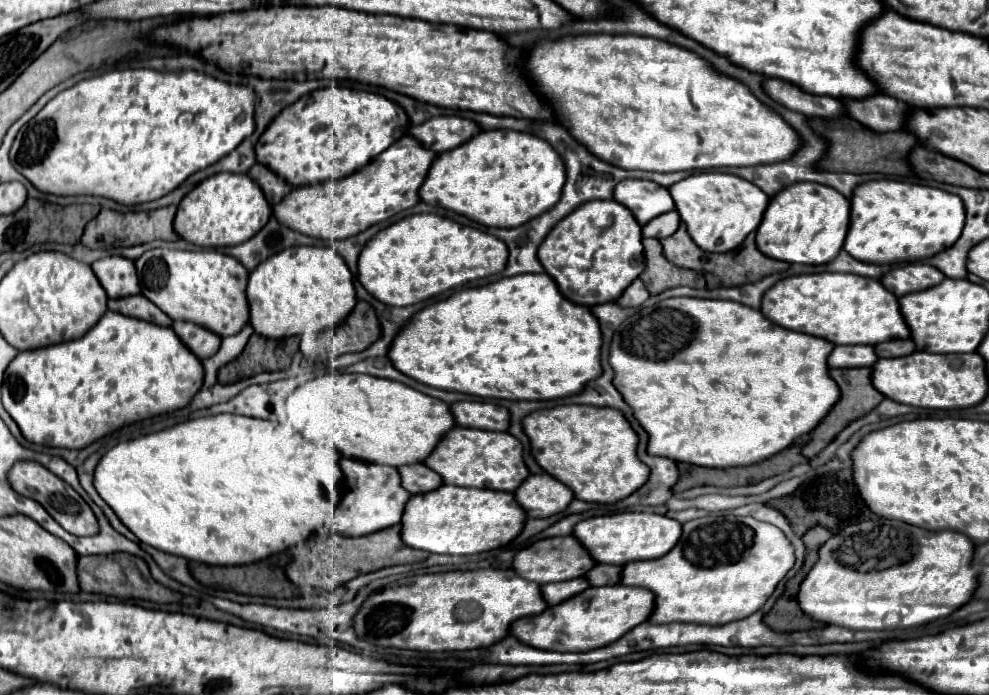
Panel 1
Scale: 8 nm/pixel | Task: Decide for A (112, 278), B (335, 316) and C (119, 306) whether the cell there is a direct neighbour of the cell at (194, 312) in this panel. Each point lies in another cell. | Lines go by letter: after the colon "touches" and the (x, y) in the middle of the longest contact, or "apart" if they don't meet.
A: touches (137, 276)
B: touches (247, 299)
C: touches (157, 307)

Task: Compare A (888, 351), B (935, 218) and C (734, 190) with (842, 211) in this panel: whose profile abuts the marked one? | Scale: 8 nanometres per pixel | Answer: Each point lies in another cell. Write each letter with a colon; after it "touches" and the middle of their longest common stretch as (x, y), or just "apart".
A: apart
B: touches (848, 224)
C: touches (763, 214)

